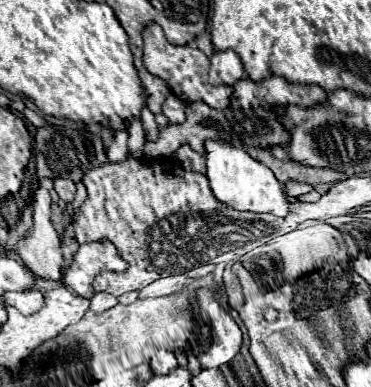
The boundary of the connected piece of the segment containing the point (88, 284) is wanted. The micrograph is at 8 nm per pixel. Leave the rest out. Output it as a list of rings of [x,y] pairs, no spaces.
[[[108,240],[82,244],[74,254],[74,264],[62,272],[62,282],[76,290],[82,298],[92,298],[92,280],[102,270],[122,272],[128,264],[120,258],[116,248]]]

